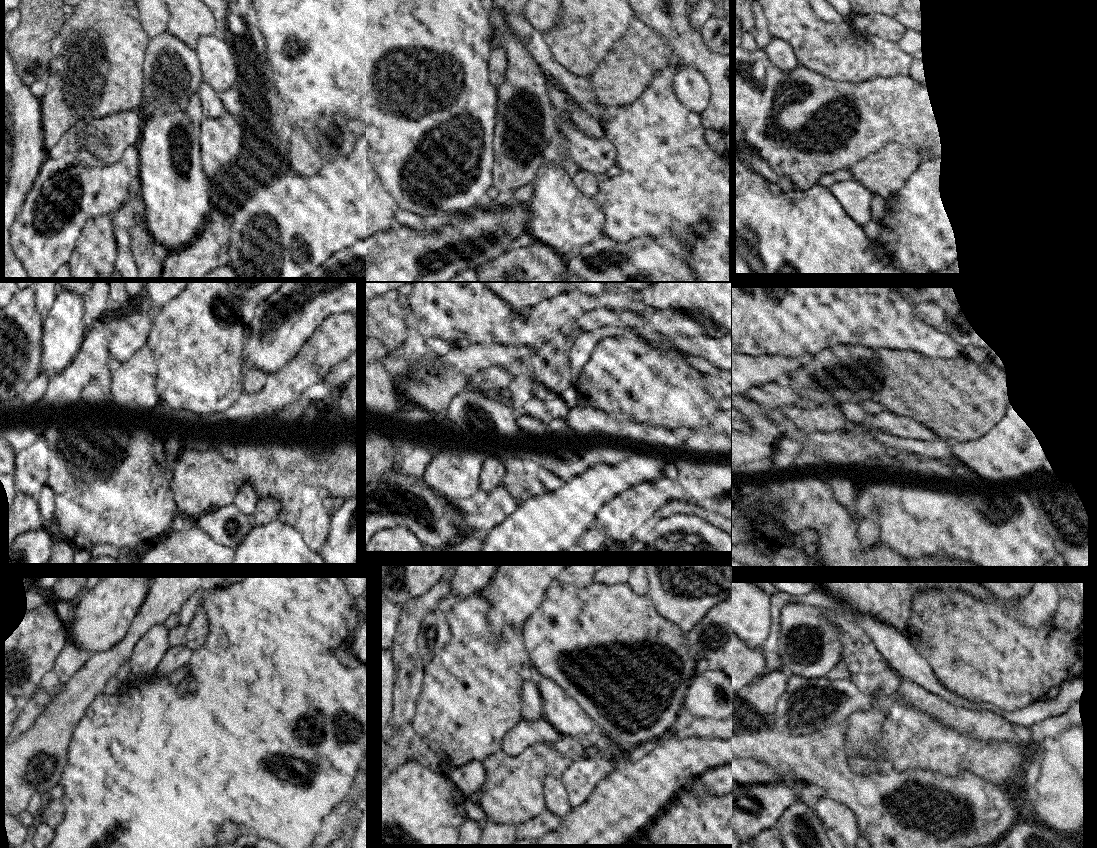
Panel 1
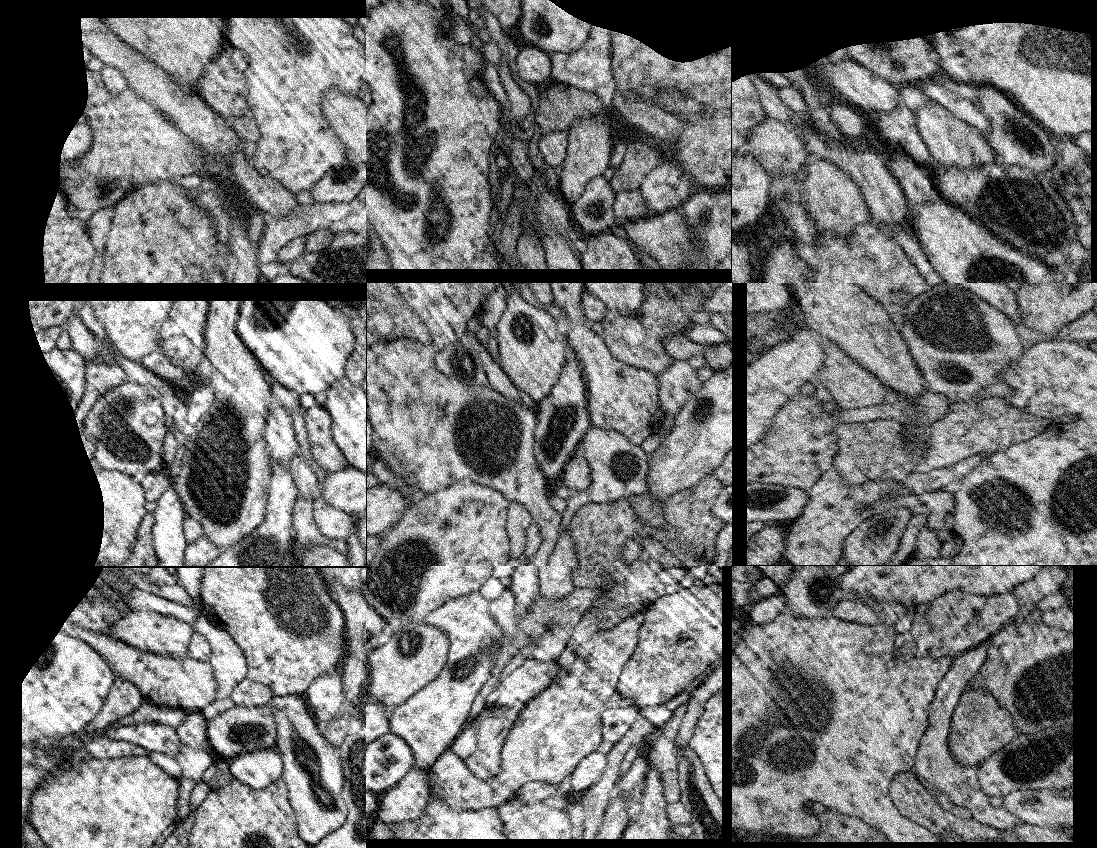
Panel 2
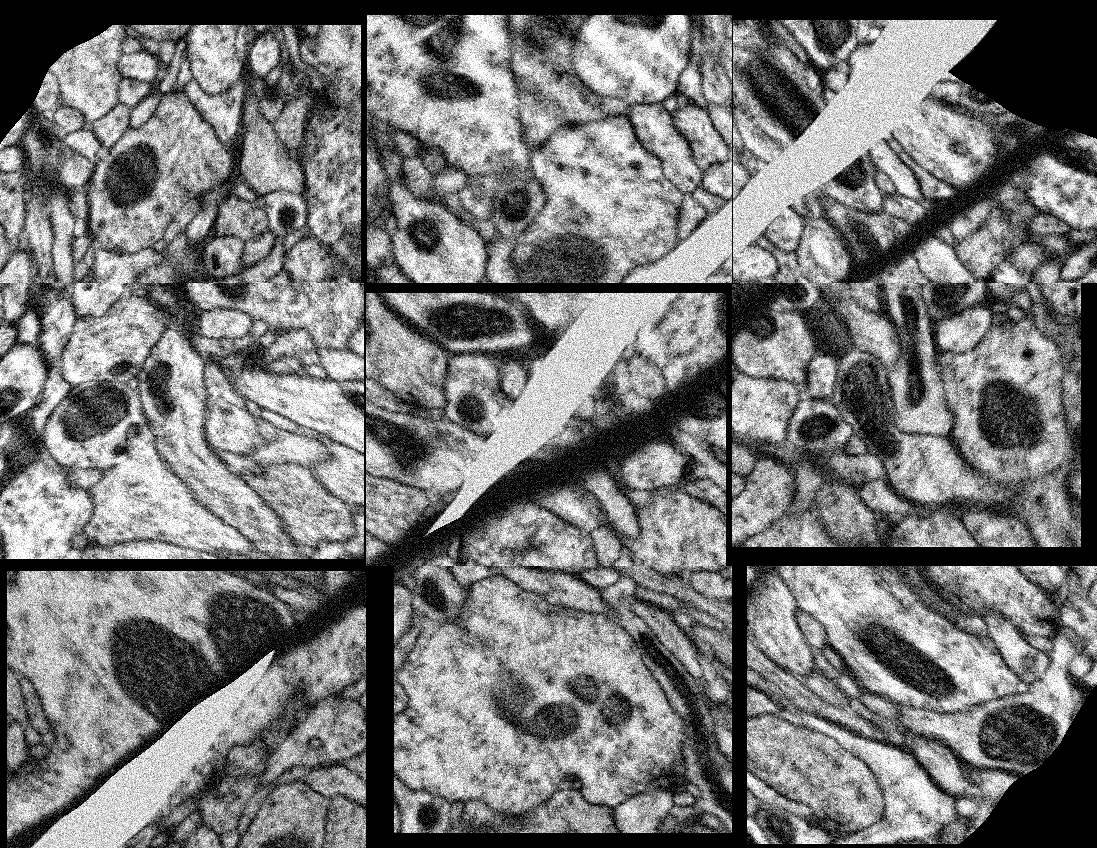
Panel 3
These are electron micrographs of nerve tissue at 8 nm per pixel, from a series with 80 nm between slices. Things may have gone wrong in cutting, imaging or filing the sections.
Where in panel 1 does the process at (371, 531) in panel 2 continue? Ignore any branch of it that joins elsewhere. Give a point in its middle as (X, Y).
(569, 716)

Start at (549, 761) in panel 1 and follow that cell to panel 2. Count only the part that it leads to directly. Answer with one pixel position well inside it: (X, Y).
(326, 451)

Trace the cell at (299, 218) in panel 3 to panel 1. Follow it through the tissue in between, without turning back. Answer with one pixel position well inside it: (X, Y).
(228, 523)

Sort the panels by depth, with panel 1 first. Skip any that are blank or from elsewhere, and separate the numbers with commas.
1, 3, 2

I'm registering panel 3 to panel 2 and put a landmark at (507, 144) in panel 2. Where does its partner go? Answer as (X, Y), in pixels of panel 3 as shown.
(323, 85)

